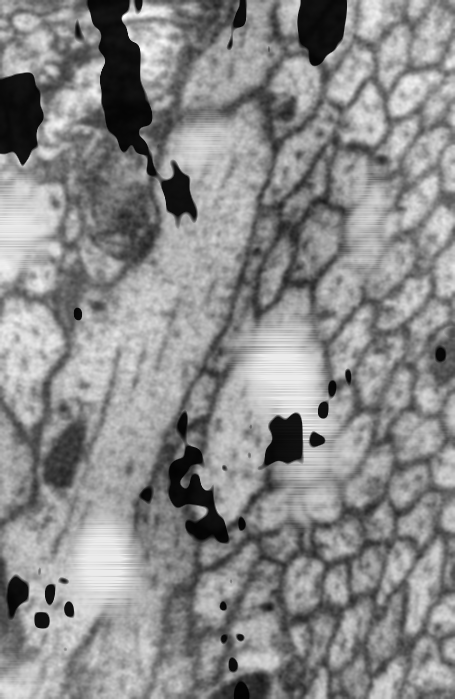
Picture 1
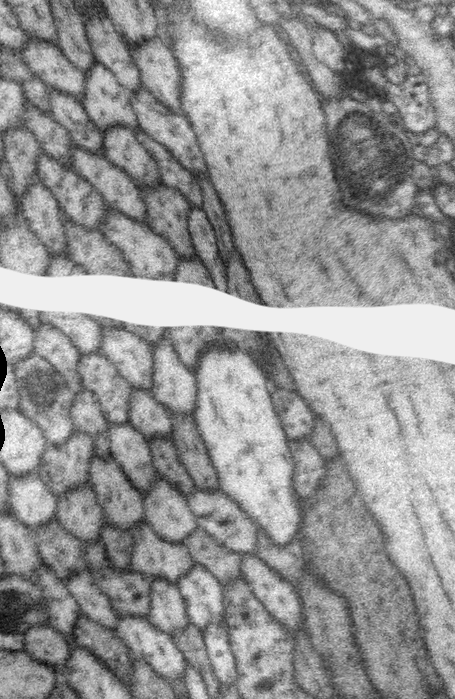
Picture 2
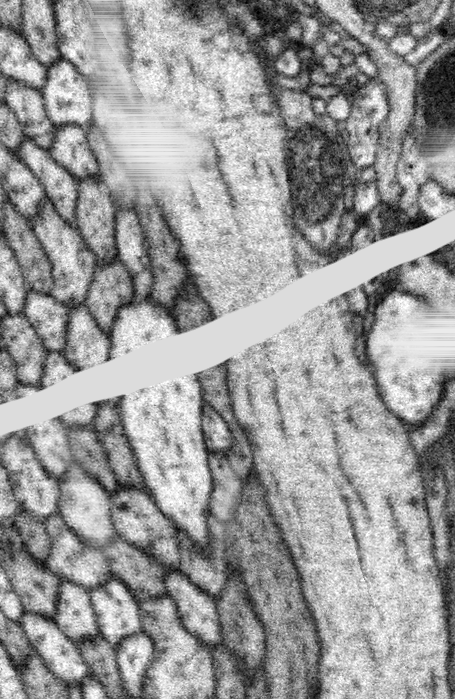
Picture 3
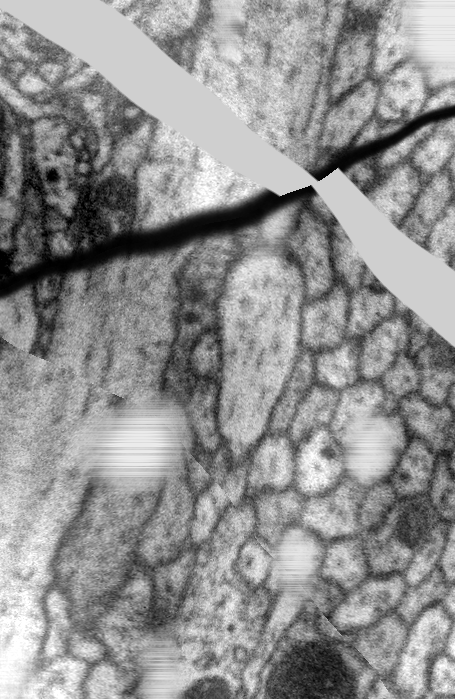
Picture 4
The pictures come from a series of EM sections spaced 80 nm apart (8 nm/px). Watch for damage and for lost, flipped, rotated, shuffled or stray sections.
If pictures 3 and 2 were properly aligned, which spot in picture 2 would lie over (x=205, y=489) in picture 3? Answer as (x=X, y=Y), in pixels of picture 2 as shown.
(x=281, y=466)

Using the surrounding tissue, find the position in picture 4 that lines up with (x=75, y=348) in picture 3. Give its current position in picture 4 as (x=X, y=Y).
(x=328, y=343)

